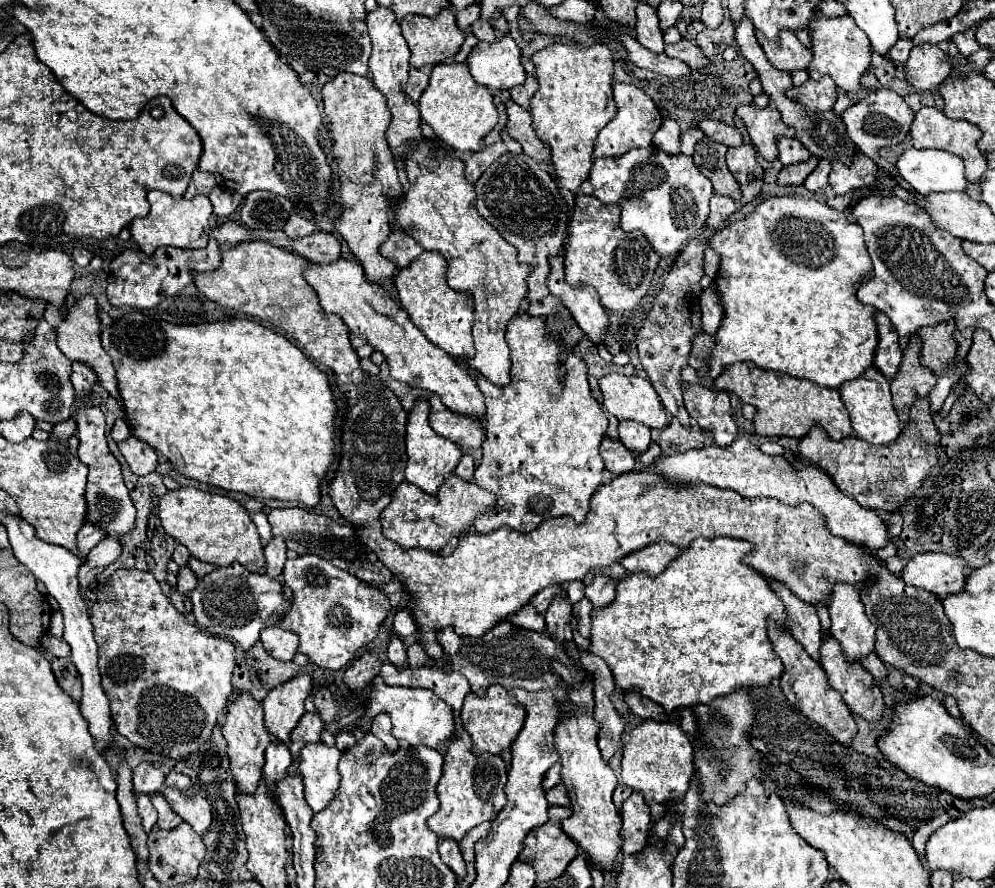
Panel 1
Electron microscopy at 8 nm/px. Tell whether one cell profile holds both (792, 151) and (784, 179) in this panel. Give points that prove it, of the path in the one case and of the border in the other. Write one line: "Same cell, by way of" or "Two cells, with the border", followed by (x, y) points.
Two cells, with the border (784, 165), (788, 166), (791, 164), (798, 164), (802, 161), (807, 161), (809, 159), (809, 156), (812, 155)

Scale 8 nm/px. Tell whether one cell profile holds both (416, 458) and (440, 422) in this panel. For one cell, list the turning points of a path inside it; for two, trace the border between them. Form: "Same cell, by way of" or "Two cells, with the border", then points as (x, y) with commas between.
Two cells, with the border (428, 398), (430, 406), (428, 419), (431, 428), (439, 436), (448, 438), (464, 451)

